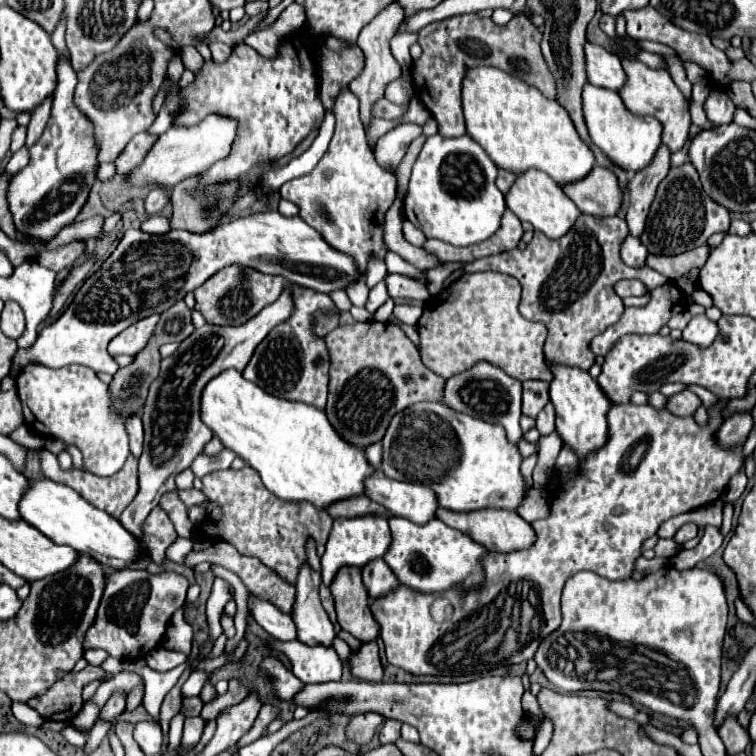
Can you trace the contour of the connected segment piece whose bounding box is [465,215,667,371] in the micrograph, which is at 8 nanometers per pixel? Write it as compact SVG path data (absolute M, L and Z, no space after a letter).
M581 215L577 219L577 223L573 225L573 229L559 237L559 239L547 239L541 231L535 231L533 239L527 243L525 249L511 249L511 251L503 251L485 259L477 259L473 263L465 265L467 273L475 273L475 271L499 271L499 273L509 273L513 275L521 287L523 287L523 295L521 295L521 303L519 303L519 313L529 319L529 321L539 321L547 327L549 335L545 341L545 359L549 363L563 363L563 365L571 365L571 367L579 367L579 369L589 369L595 363L595 355L589 349L589 341L599 335L601 331L605 331L609 325L617 323L621 313L623 313L623 299L619 295L615 295L613 285L621 279L633 279L633 277L645 277L645 287L647 289L655 289L661 287L663 283L667 283L667 277L663 277L661 273L657 273L655 269L649 267L627 267L619 255L619 247L623 243L623 239L629 235L627 231L627 223L625 219L619 217L607 217L607 219L599 219L599 217L591 217L591 215Z

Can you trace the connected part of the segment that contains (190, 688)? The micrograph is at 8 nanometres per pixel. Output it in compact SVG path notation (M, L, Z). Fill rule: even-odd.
M193 671L191 673L191 677L185 681L185 685L181 687L181 691L185 693L185 695L199 695L201 693L201 689L205 687L205 683L209 681L213 677L213 671Z

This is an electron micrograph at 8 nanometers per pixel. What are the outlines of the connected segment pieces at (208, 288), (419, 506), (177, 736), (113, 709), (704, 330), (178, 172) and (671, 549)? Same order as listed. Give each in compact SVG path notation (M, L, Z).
M223 267L217 271L203 287L197 287L195 309L203 313L207 323L213 325L243 325L251 317L255 317L269 301L275 301L283 291L283 277L263 275L261 271L251 271L251 267Z
M381 471L367 479L365 495L387 507L393 515L405 517L419 525L435 519L439 509L435 491L429 487L419 483L399 483L395 479L387 479Z
M176 715L170 722L169 733L168 733L168 744L167 750L177 749L181 741L181 735L183 730L185 716Z
M115 691L115 695L111 695L111 699L105 703L105 707L101 709L99 715L103 719L115 721L125 711L125 699L127 699L127 693L125 691Z
M695 315L683 329L683 339L703 347L709 347L715 337L717 337L717 325L707 315Z
M207 115L201 123L191 127L171 127L159 137L145 161L129 173L129 183L137 187L143 187L147 183L175 187L175 183L193 177L201 171L207 171L217 161L223 161L227 155L231 155L231 147L237 139L237 133L239 121L223 115Z
M659 539L655 545L657 557L673 557L679 551L681 551L681 545L677 545L673 539Z

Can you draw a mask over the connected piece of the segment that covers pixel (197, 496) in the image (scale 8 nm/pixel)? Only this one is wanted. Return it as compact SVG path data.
M197 489L177 491L177 495L181 497L181 501L183 501L187 507L193 507L193 505L197 505L197 503L201 503L201 501L205 501L205 499L207 499L207 497L205 497L201 491L197 491Z

